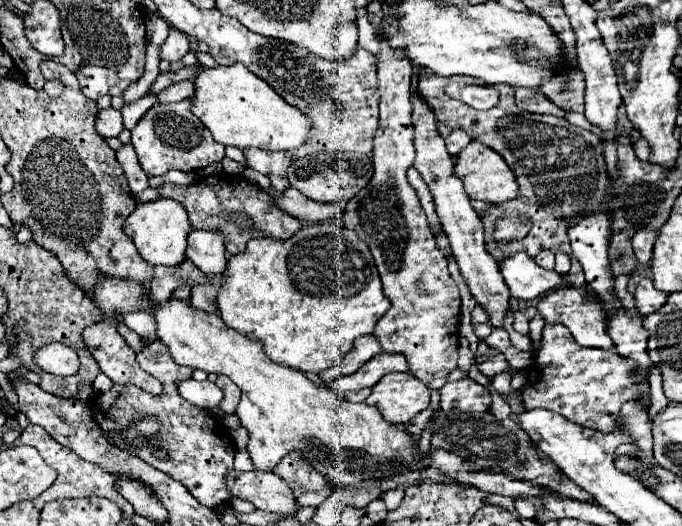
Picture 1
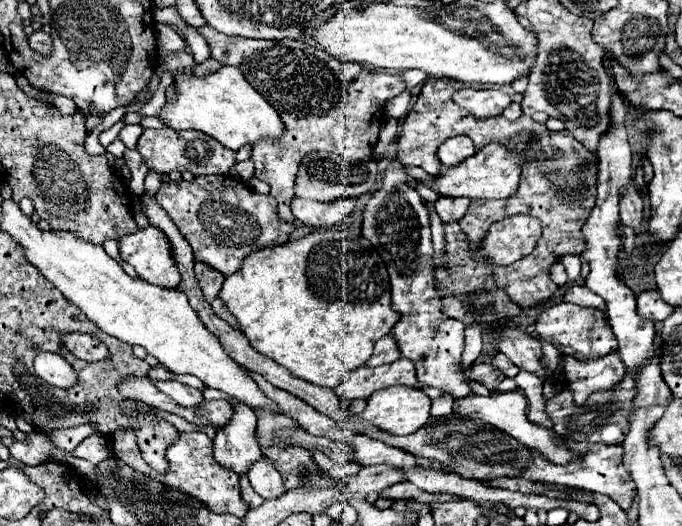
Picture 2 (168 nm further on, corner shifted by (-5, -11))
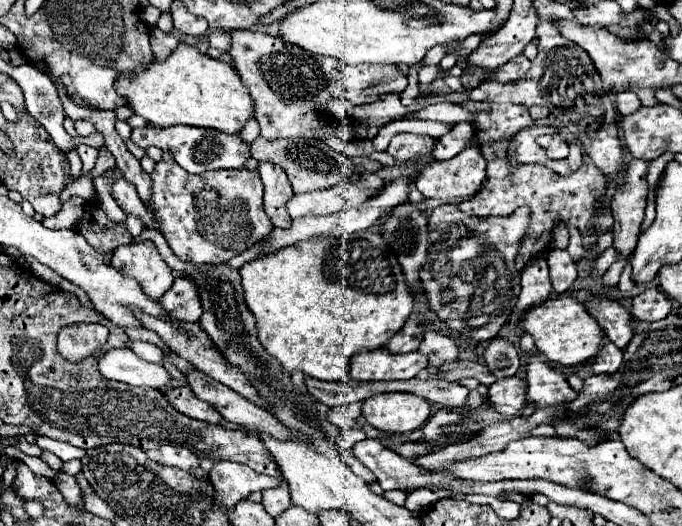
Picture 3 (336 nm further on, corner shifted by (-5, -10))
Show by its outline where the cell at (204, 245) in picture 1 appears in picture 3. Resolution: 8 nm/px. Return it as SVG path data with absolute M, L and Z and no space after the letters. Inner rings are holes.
M177 277L171 289L159 299L159 303L167 307L167 315L175 315L175 319L179 321L197 323L203 313L195 283L185 277Z

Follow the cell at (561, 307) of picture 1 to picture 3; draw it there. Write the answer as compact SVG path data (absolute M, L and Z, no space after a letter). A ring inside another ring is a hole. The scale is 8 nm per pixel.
M557 297L533 305L529 311L525 311L521 329L535 339L539 353L543 353L549 361L561 365L579 365L591 361L597 355L599 345L603 343L601 327L589 315L587 307L583 307L583 303L579 303L575 297Z

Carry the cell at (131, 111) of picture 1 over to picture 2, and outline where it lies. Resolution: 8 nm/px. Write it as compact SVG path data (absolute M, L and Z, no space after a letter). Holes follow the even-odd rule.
M135 124L135 126L125 126L121 132L119 132L119 138L123 140L123 144L127 146L127 148L135 148L137 146L137 140L139 140L139 136L143 134L143 126L141 124Z

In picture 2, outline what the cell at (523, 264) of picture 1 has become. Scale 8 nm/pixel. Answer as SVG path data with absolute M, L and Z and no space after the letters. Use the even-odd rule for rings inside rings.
M567 286L567 292L563 296L565 302L571 302L571 304L577 304L577 306L587 306L587 308L599 308L599 310L605 310L605 302L603 298L595 296L587 286Z

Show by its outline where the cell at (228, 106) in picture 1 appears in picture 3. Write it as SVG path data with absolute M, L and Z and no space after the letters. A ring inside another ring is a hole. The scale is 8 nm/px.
M179 43L163 61L153 59L149 67L135 67L135 71L127 71L127 75L119 75L115 87L135 115L157 127L193 125L239 133L245 121L253 117L253 99L237 71L187 43Z

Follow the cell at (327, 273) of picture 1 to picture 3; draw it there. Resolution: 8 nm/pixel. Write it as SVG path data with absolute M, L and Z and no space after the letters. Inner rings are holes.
M379 229L285 247L275 255L245 263L241 279L247 307L257 319L261 345L289 373L303 371L321 381L341 381L349 377L351 361L351 377L357 381L392 381L411 379L427 367L427 357L417 351L395 355L379 347L405 325L415 305L399 259Z

